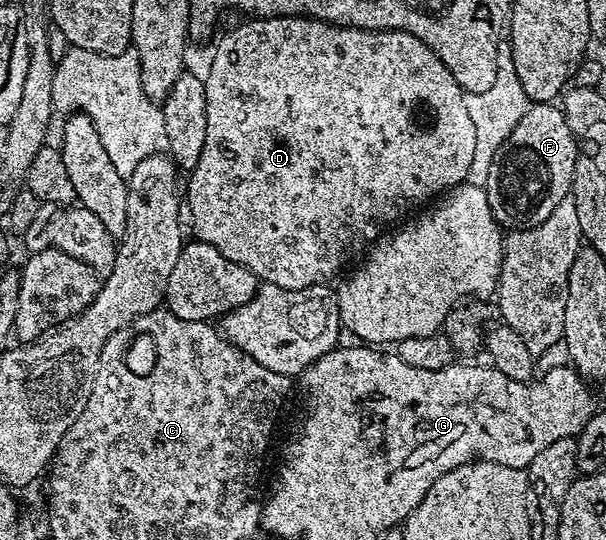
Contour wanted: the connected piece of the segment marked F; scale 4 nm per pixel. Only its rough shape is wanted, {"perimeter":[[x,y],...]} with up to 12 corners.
{"perimeter":[[527,105],[484,187],[499,226],[544,224],[571,193],[578,137]]}

